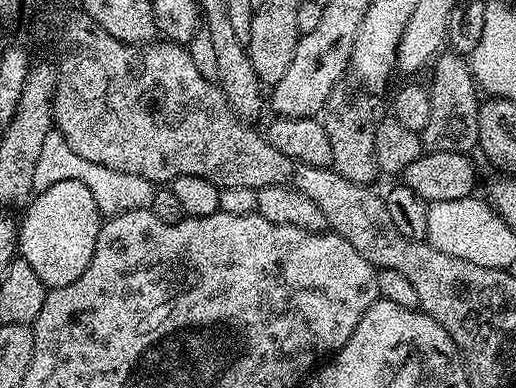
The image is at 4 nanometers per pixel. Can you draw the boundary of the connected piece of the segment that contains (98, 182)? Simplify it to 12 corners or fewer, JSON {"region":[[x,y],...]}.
{"region":[[47,136],[33,193],[77,180],[98,210],[151,209],[157,185],[80,160],[63,136]]}

